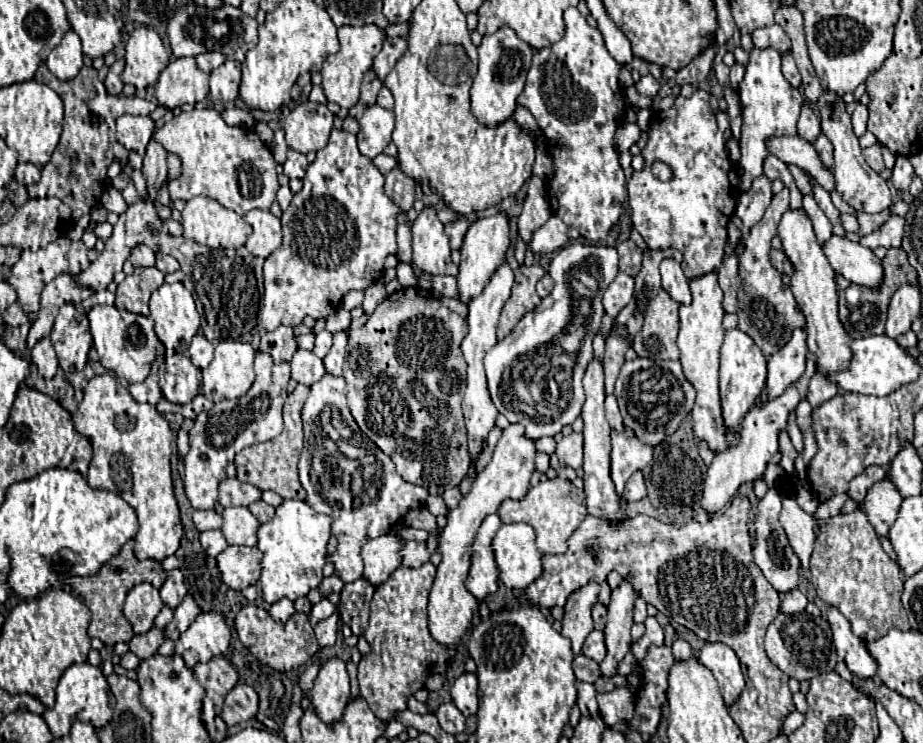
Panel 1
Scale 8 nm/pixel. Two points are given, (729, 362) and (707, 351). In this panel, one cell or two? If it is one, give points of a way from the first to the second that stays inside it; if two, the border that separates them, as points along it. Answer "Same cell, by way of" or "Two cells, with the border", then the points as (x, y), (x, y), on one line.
Two cells, with the border (725, 332), (725, 339), (719, 354), (719, 396), (721, 401), (721, 412), (725, 432), (739, 432)

